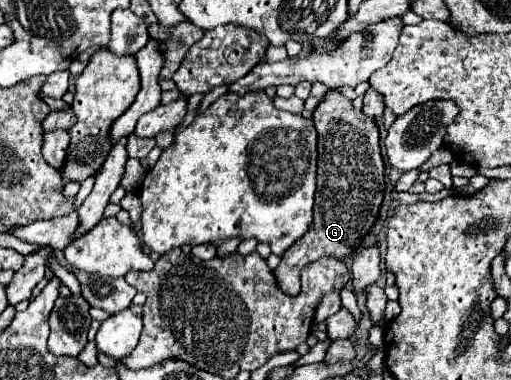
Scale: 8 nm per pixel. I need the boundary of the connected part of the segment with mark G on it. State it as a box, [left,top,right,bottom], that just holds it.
[274,89,386,295]

